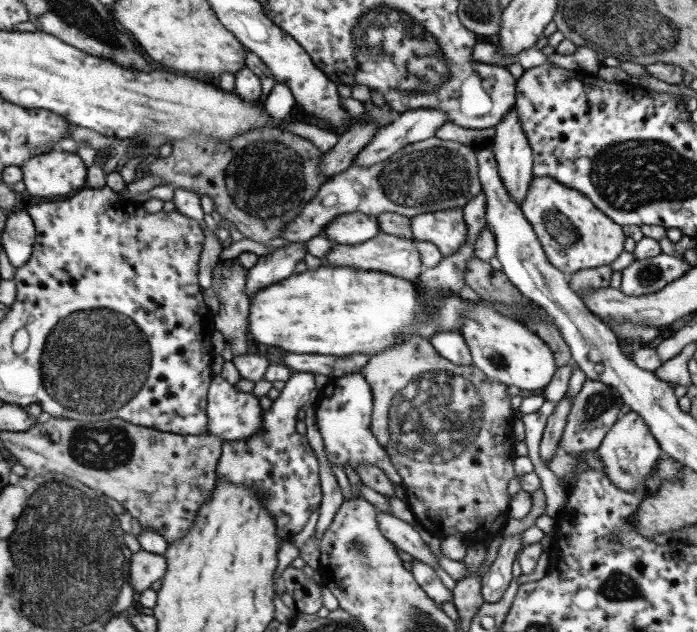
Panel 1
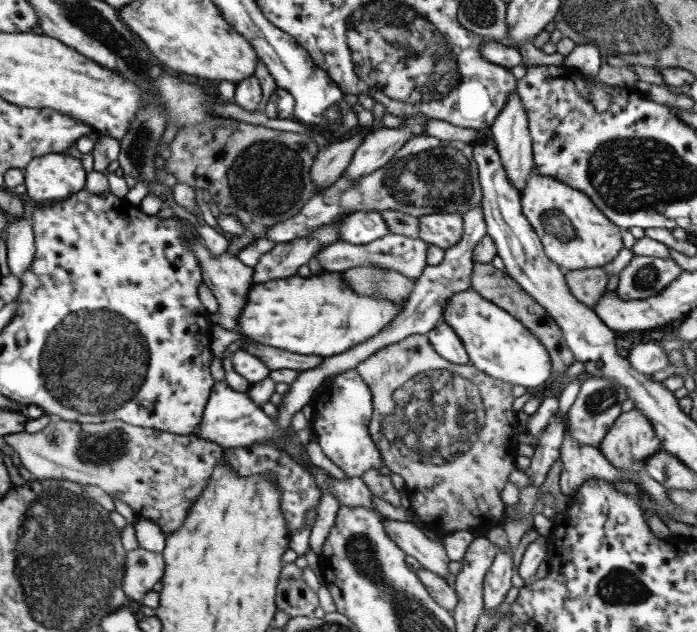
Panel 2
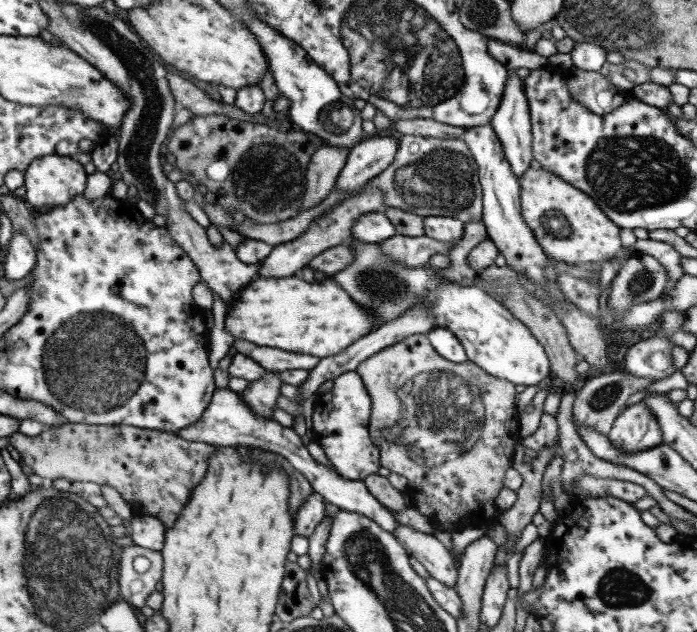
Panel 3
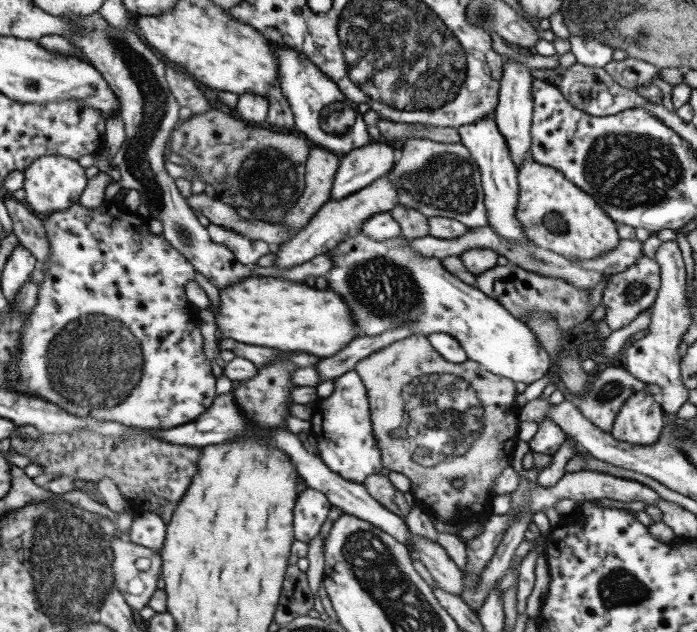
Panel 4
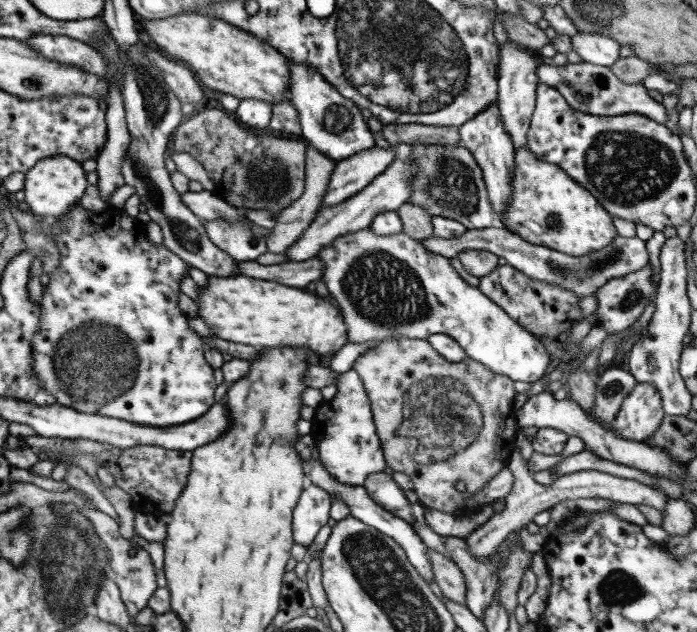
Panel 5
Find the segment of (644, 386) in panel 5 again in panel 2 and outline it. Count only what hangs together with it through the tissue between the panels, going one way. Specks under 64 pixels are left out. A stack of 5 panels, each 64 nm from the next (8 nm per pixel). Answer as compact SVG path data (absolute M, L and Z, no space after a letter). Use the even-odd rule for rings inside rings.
M633 407L616 417L615 422L600 440L599 452L611 465L621 468L623 472L621 480L626 481L630 480L633 473L643 470L643 463L647 461L647 457L651 457L655 451L659 451L660 446L661 443L653 431L653 425L647 421L647 417L643 417L643 413L639 409Z

